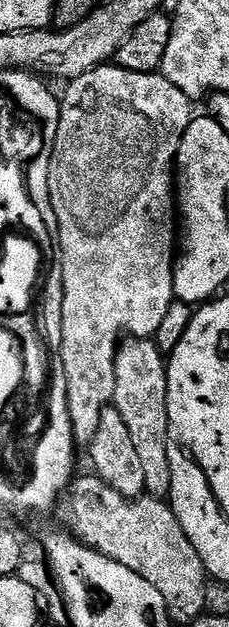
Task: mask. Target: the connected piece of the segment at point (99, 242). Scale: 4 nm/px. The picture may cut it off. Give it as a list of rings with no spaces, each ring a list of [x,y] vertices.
[[[105,65],[103,67],[96,67],[90,73],[86,73],[82,77],[71,80],[67,84],[68,87],[64,91],[64,100],[60,103],[60,120],[56,123],[56,139],[51,140],[52,156],[50,157],[50,173],[48,174],[48,192],[50,193],[50,201],[54,205],[54,213],[58,217],[58,255],[60,251],[60,279],[64,282],[64,296],[60,299],[60,327],[58,327],[58,334],[62,337],[62,345],[58,349],[59,362],[66,365],[66,381],[68,382],[68,401],[69,404],[77,412],[92,410],[93,413],[99,413],[105,407],[112,403],[112,394],[116,388],[116,352],[120,349],[120,344],[125,337],[135,337],[138,339],[147,339],[155,336],[155,331],[163,325],[168,319],[168,310],[174,304],[174,296],[176,290],[174,289],[174,277],[176,276],[174,270],[174,260],[178,255],[178,195],[174,190],[174,168],[176,166],[176,154],[180,148],[182,137],[186,133],[186,129],[192,123],[194,118],[193,100],[186,97],[186,93],[182,93],[182,89],[178,89],[174,85],[170,85],[170,81],[166,81],[164,76],[159,73],[147,75],[146,73],[134,73],[127,71],[115,65]]]

